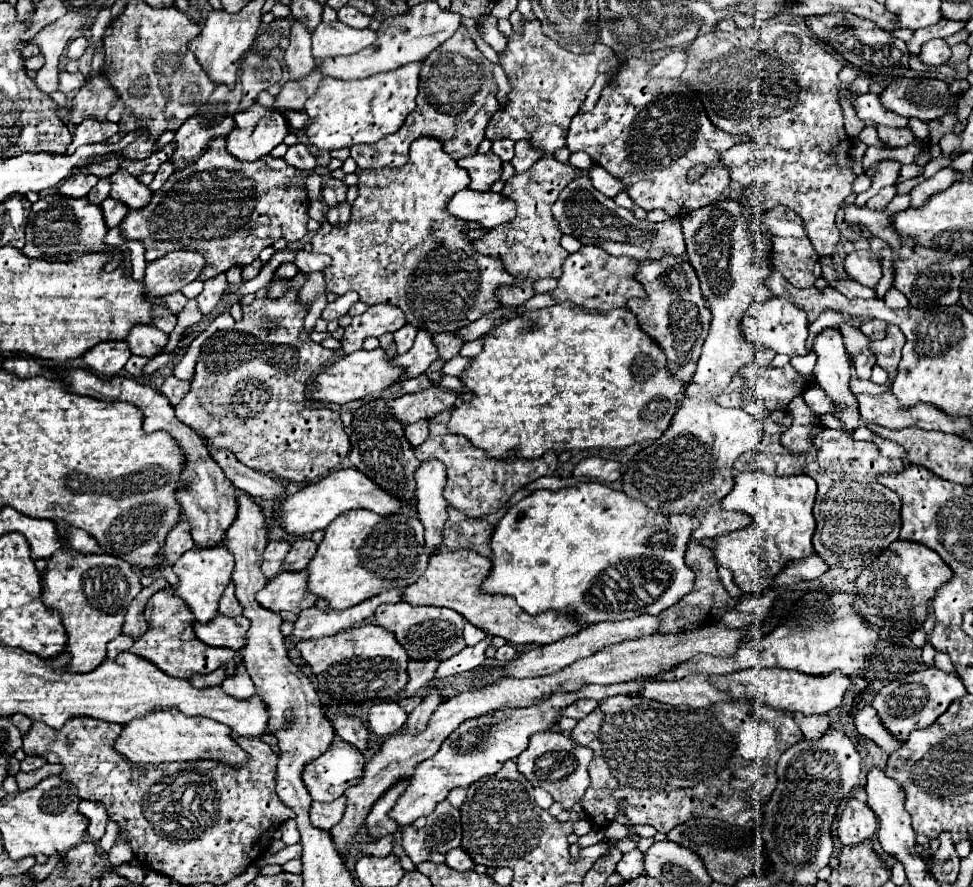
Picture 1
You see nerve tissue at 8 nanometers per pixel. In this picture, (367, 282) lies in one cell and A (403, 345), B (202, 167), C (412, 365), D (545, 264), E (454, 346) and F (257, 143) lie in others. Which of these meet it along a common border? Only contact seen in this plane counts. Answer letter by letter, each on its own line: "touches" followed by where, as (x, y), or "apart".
A: touches (413, 325)
B: touches (307, 210)
C: touches (426, 330)
D: touches (503, 267)
E: touches (444, 331)
F: apart

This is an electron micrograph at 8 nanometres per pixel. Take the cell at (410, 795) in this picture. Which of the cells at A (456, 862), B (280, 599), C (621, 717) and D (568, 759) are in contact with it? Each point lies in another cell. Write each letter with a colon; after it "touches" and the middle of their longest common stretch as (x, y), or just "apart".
A: apart
B: apart
C: touches (618, 694)
D: touches (529, 740)

